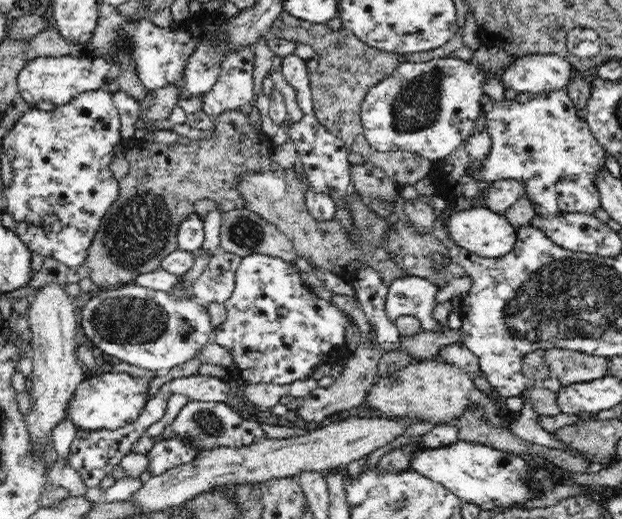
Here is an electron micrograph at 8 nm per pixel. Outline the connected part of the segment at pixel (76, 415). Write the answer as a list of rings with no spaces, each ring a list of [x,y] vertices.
[[[103,372],[102,375],[90,375],[88,380],[83,380],[80,385],[76,388],[75,394],[72,396],[70,401],[70,405],[67,409],[67,419],[70,419],[72,423],[74,423],[74,427],[76,429],[118,429],[124,425],[130,425],[133,421],[136,421],[136,418],[140,415],[141,411],[144,409],[145,403],[148,401],[149,397],[146,393],[148,391],[148,383],[138,379],[138,377],[130,377],[130,375],[126,375],[124,372]]]

